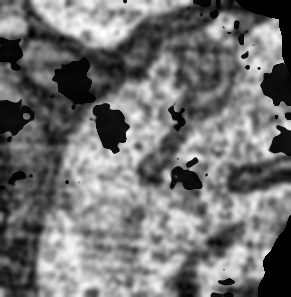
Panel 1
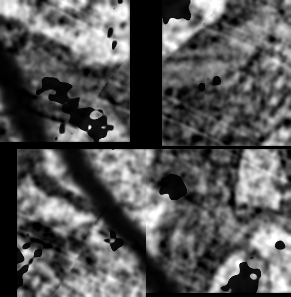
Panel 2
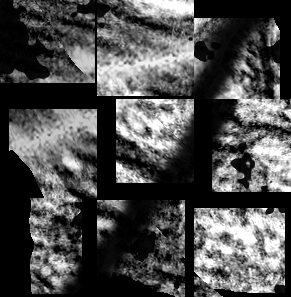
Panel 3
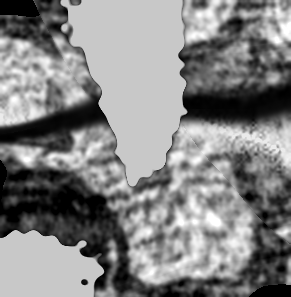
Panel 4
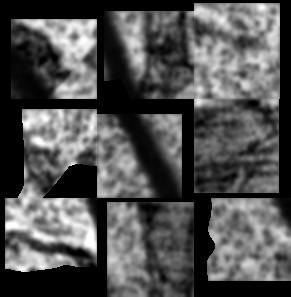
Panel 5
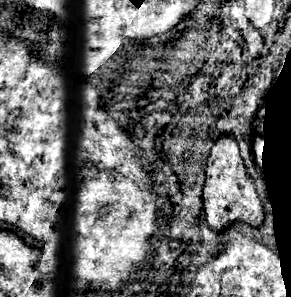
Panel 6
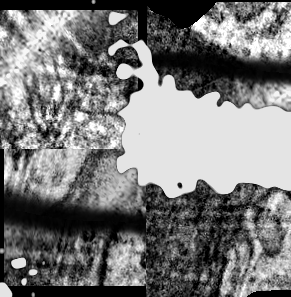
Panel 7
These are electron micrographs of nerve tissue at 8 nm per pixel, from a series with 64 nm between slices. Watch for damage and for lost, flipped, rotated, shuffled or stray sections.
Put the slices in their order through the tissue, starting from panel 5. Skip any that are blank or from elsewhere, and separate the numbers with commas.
5, 1, 4, 6, 2, 3, 7

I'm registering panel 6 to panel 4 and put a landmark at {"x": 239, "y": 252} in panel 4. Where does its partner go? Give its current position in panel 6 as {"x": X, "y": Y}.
{"x": 142, "y": 277}

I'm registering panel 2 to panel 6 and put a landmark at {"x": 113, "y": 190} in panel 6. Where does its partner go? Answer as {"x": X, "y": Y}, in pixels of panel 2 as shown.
{"x": 147, "y": 190}

